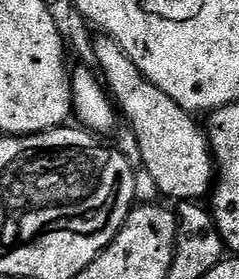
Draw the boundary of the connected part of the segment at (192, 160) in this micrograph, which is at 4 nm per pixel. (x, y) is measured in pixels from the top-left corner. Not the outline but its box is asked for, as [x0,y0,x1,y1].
[93,36,216,203]

